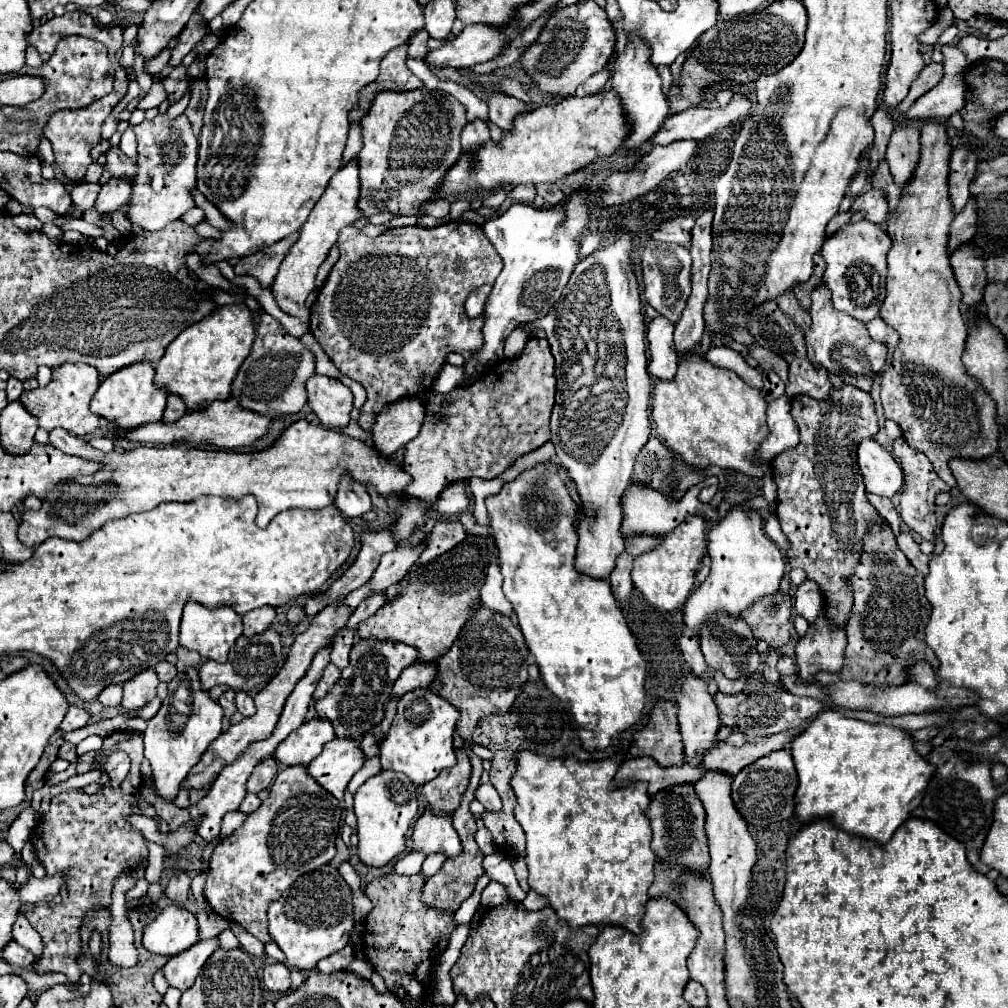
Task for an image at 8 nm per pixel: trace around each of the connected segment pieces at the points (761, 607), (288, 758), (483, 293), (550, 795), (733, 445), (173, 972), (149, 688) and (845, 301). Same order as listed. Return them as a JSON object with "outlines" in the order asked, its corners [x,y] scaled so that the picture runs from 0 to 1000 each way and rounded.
{"outlines":[[[[770,586],[770,590],[762,590],[756,596],[750,596],[734,612],[744,620],[750,634],[760,636],[764,642],[776,642],[784,634],[784,610],[784,590]]],[[[310,713],[302,719],[298,719],[294,725],[288,727],[272,745],[274,755],[280,759],[306,759],[315,747],[319,745],[319,739],[329,735],[331,723],[327,715]]],[[[478,283],[464,293],[464,297],[462,297],[462,313],[464,314],[476,314],[478,313],[480,299],[484,297],[486,287],[488,287],[488,283]]],[[[514,745],[512,747],[512,767],[508,769],[508,783],[512,787],[512,801],[510,801],[510,811],[518,818],[522,826],[522,856],[524,856],[524,878],[526,882],[538,886],[544,890],[546,900],[552,902],[552,906],[567,916],[569,920],[579,920],[579,918],[615,918],[621,920],[627,926],[635,926],[635,914],[637,908],[641,906],[641,896],[643,896],[643,880],[649,872],[649,856],[651,848],[645,842],[647,834],[647,822],[645,822],[645,813],[641,809],[641,803],[645,799],[645,789],[643,789],[643,779],[641,777],[629,777],[629,779],[619,779],[611,781],[609,779],[609,769],[619,755],[617,747],[611,747],[609,751],[597,753],[597,755],[573,755],[573,751],[542,751],[542,749],[532,749],[528,745]]],[[[683,348],[667,378],[651,378],[646,413],[659,439],[675,449],[683,461],[712,461],[752,474],[762,467],[758,461],[748,459],[748,449],[762,432],[758,390],[742,384],[724,366],[708,364],[694,350]]],[[[216,932],[196,934],[185,945],[179,945],[171,949],[163,959],[161,967],[165,969],[169,979],[175,979],[179,983],[185,983],[196,969],[196,963],[200,961],[202,953],[216,941]]],[[[153,664],[139,668],[139,672],[131,672],[131,676],[127,676],[127,680],[123,680],[121,701],[125,705],[141,703],[147,695],[151,695],[155,691],[155,682],[157,682],[157,670]]],[[[859,217],[833,225],[817,239],[813,249],[819,259],[817,281],[825,289],[825,301],[829,307],[845,311],[845,314],[857,320],[871,314],[879,291],[879,253],[883,245],[885,239],[881,231]]]]}

